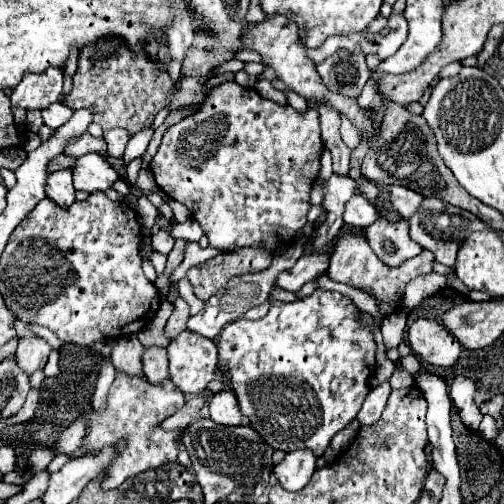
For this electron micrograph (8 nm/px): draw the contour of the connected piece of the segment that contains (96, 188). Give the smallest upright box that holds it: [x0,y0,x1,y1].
[73,154,117,194]

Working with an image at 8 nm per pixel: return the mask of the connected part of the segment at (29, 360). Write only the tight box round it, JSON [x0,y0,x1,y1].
[15,334,51,374]

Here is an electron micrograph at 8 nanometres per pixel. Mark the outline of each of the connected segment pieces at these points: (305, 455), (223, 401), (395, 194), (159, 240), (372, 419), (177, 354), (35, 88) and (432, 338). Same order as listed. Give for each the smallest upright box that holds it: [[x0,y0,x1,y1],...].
[[273,450,317,492],[209,388,249,426],[387,186,423,218],[151,230,175,254],[357,382,391,426],[167,330,217,394],[11,68,63,110],[407,320,461,368]]

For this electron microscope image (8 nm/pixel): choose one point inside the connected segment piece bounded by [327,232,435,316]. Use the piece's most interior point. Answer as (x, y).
(352, 262)

